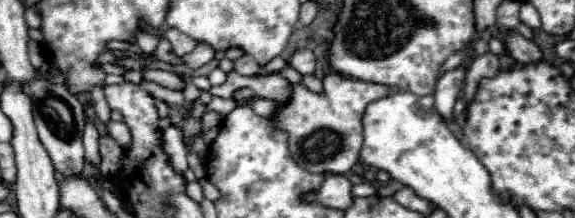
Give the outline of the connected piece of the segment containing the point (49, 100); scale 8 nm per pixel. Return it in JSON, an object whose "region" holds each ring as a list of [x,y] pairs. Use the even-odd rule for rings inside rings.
{"region":[[[37,77],[29,83],[23,83],[21,89],[23,89],[23,93],[27,93],[31,97],[33,119],[35,119],[35,127],[39,133],[39,141],[47,149],[55,169],[61,173],[79,175],[83,169],[83,163],[85,163],[83,143],[81,143],[85,113],[83,113],[83,105],[79,101],[79,97],[73,95],[63,83],[51,83],[43,77]]]}

